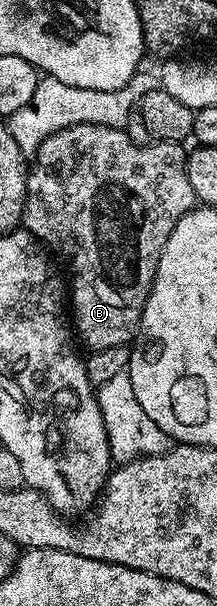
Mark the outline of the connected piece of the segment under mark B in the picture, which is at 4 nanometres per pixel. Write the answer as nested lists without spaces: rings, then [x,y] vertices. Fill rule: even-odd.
[[[75,121],[73,124],[66,124],[62,129],[50,134],[44,140],[38,148],[38,153],[33,159],[26,176],[26,206],[22,210],[22,222],[25,229],[29,230],[43,246],[49,248],[53,253],[55,250],[66,261],[66,266],[70,269],[70,278],[68,274],[68,302],[69,305],[70,302],[74,305],[74,322],[72,318],[72,326],[76,334],[76,329],[78,329],[79,335],[77,334],[77,337],[80,342],[80,337],[82,337],[83,344],[90,346],[89,349],[91,351],[112,348],[113,346],[125,346],[135,341],[138,325],[144,312],[144,304],[150,295],[158,261],[166,243],[162,222],[173,224],[179,218],[184,217],[189,210],[195,209],[196,206],[196,197],[192,184],[189,183],[189,178],[186,175],[183,159],[174,158],[173,152],[166,150],[166,146],[162,142],[156,143],[155,146],[138,147],[126,134],[128,133],[125,129],[102,127],[100,124],[94,123]]]

